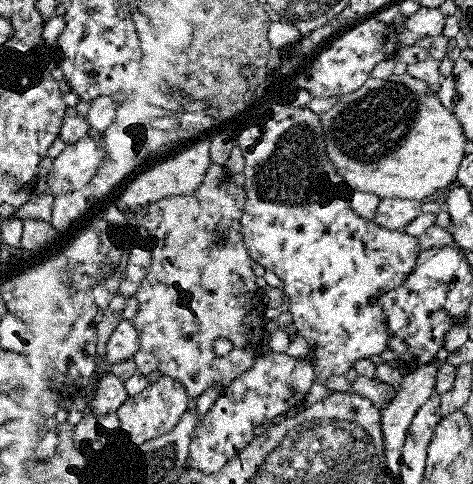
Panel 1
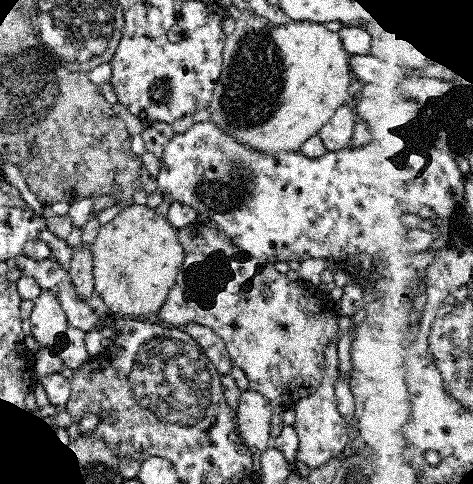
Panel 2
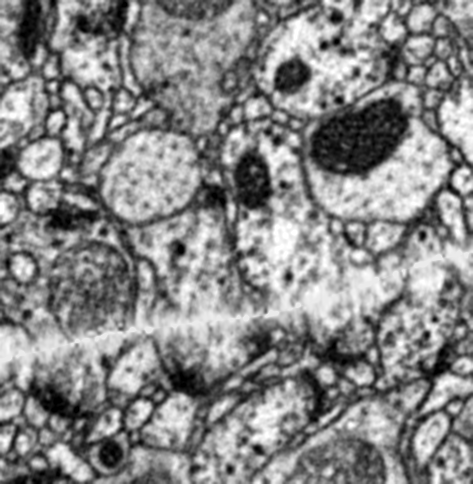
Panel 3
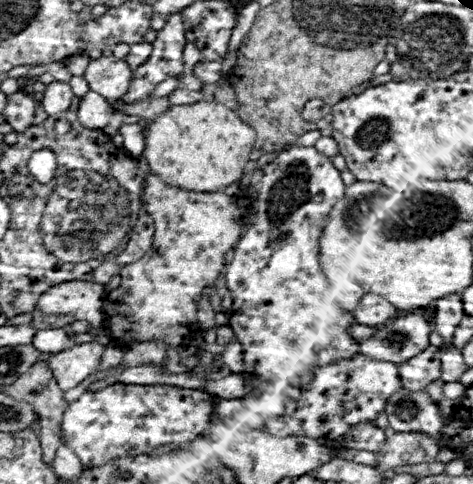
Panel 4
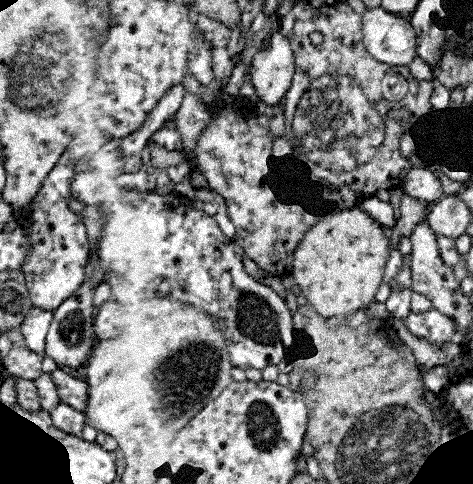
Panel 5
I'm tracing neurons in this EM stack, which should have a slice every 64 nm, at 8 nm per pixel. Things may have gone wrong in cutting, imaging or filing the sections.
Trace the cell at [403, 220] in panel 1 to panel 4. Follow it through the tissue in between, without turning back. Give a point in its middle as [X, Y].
[372, 311]

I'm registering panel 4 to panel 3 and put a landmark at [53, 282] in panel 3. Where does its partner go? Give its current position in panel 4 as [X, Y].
[60, 189]

